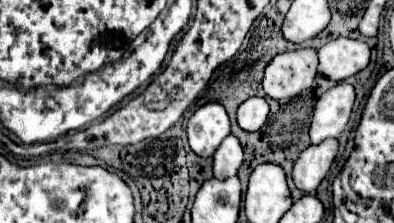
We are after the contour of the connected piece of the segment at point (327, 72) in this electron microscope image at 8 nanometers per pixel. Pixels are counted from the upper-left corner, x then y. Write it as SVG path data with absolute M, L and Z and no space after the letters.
M335 38L319 48L317 72L333 82L341 82L369 64L369 46L361 40Z

